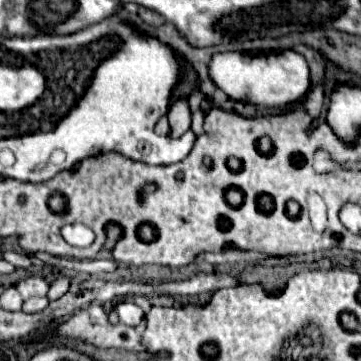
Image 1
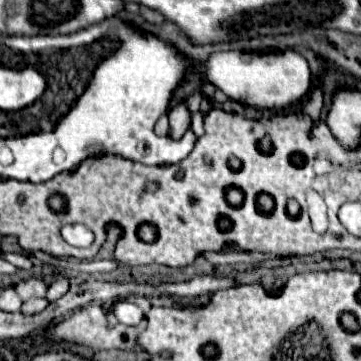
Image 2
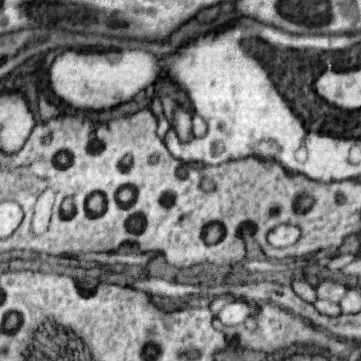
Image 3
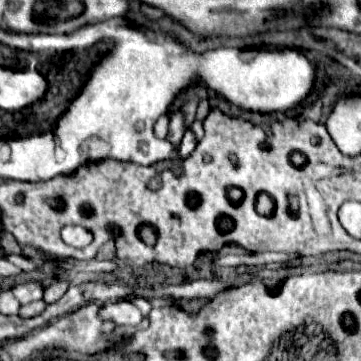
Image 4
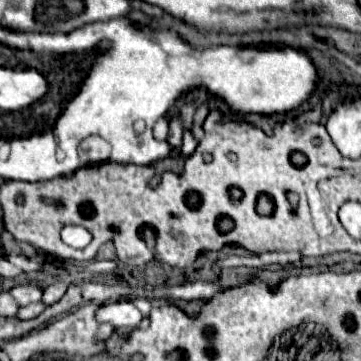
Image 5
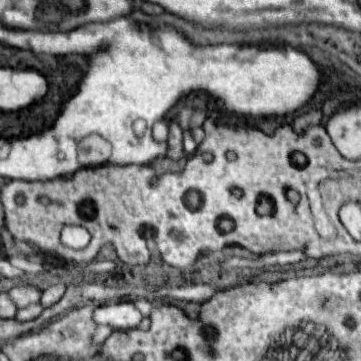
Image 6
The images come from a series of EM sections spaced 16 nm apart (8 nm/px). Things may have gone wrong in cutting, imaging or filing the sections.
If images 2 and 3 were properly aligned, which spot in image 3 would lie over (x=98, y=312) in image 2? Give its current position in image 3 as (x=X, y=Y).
(x=262, y=312)

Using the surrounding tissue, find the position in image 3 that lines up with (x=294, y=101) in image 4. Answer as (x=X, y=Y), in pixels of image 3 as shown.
(x=66, y=101)

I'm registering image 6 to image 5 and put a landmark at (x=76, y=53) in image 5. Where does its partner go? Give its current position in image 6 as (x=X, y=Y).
(x=76, y=53)

